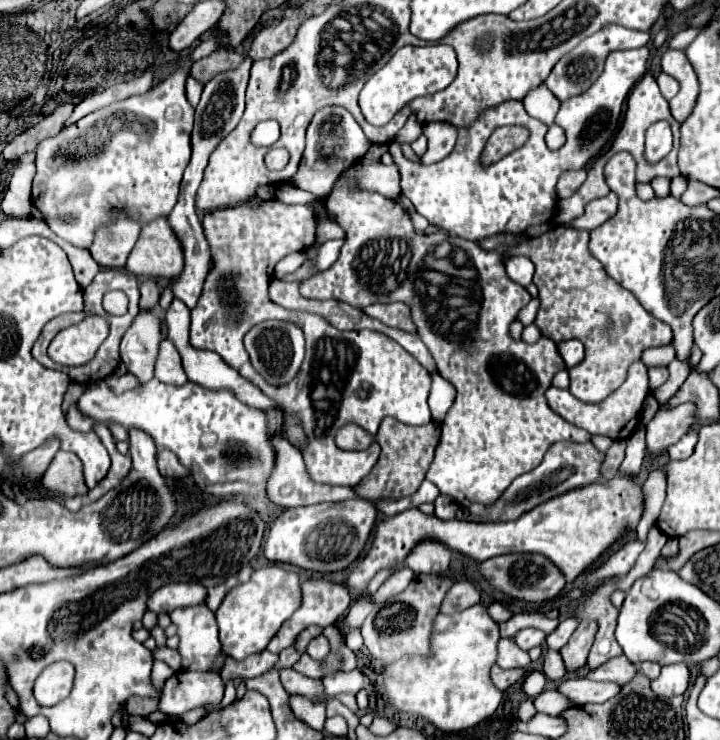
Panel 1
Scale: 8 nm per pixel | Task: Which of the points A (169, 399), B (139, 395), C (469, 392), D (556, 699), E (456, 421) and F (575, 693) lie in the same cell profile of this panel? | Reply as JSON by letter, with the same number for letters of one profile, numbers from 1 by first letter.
{"A":1,"B":1,"C":2,"D":3,"E":2,"F":4}

